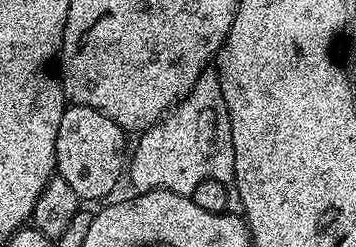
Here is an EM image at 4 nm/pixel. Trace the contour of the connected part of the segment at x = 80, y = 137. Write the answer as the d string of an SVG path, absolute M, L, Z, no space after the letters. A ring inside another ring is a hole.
M71 104L63 111L61 126L57 130L55 166L57 174L73 186L80 201L103 202L125 176L125 157L129 152L129 136L113 118L89 106ZM128 140L128 144L127 144ZM124 155L124 156L123 156ZM107 196L107 197L106 197Z

